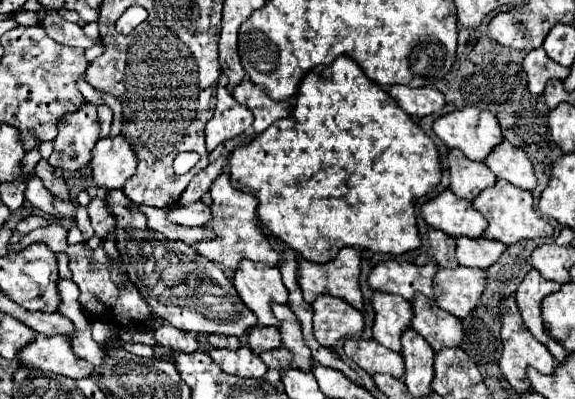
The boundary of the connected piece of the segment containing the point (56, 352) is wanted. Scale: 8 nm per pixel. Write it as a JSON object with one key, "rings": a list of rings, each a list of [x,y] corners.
{"rings":[[[37,335],[35,341],[31,341],[27,347],[19,351],[19,359],[23,365],[33,365],[37,369],[53,371],[71,379],[81,379],[91,375],[91,365],[75,357],[69,337]]]}

